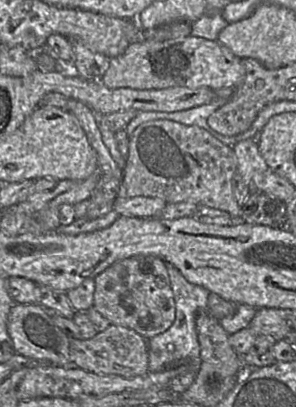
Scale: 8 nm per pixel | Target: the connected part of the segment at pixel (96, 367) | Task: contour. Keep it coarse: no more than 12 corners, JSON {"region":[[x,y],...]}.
{"region":[[110,324],[70,338],[71,362],[99,375],[149,372],[147,340]]}

